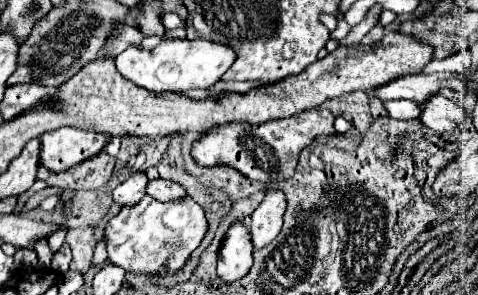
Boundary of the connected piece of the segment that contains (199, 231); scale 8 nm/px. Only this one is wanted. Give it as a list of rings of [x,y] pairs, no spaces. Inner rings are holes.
[[[184,197],[180,201],[160,203],[156,199],[144,199],[134,207],[124,207],[116,217],[112,217],[104,229],[104,241],[108,249],[108,259],[114,265],[134,271],[138,275],[174,275],[190,259],[192,251],[202,243],[208,231],[204,209]]]

